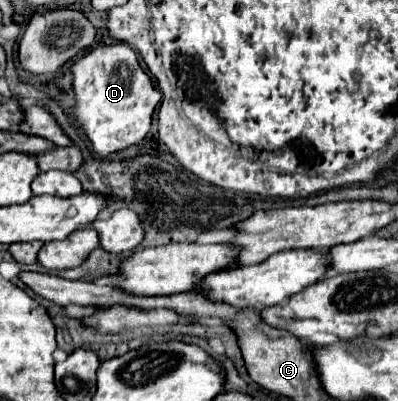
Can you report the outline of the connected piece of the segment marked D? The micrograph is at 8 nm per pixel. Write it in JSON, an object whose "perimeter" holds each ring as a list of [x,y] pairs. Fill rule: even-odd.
{"perimeter":[[[127,44],[97,46],[71,66],[75,92],[75,124],[91,142],[97,158],[137,146],[151,128],[151,116],[161,100],[147,72],[139,66],[137,54]]]}

